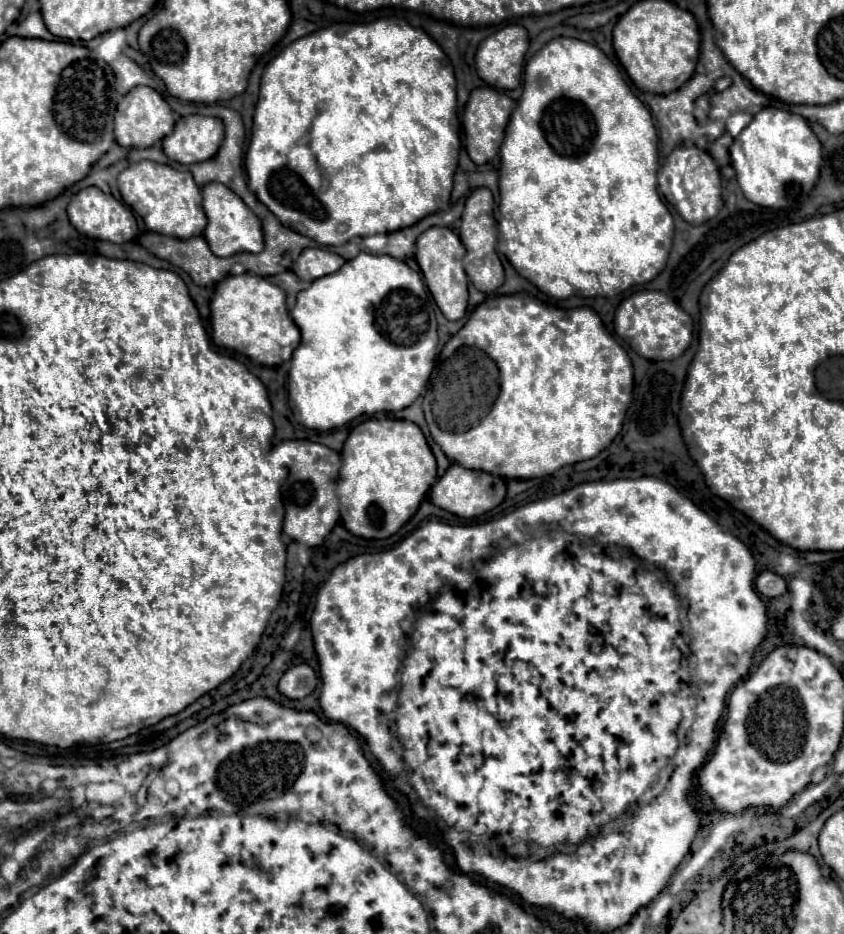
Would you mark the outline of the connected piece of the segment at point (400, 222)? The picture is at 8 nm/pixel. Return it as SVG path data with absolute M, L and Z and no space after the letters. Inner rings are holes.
M378 19L364 25L352 25L340 35L334 33L334 29L314 31L288 45L274 61L266 65L254 115L254 139L250 137L250 147L246 153L246 171L248 185L254 191L254 195L282 221L282 225L304 233L320 245L344 245L352 237L392 233L418 223L426 215L448 209L452 177L458 165L458 151L460 137L456 129L456 79L450 59L444 55L444 51L434 39L426 37L422 29L408 25L404 19ZM306 173L318 173L318 193L314 193L314 187L306 185Z

